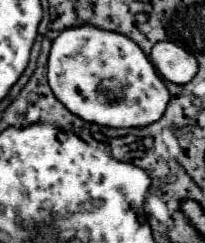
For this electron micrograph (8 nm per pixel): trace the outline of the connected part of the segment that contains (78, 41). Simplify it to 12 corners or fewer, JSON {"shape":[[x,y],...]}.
{"shape":[[95,25],[51,43],[49,87],[103,127],[171,99],[135,41]]}

